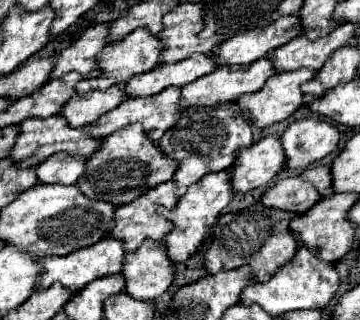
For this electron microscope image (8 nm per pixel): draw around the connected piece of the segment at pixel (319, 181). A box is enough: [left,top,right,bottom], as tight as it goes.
[302,166,334,196]

